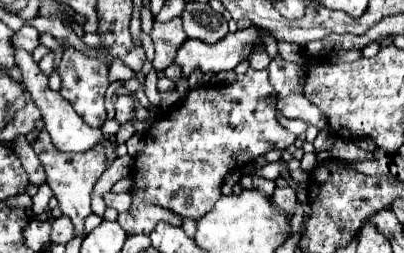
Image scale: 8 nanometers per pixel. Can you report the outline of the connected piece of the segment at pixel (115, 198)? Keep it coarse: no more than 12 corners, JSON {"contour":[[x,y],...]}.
{"contour":[[104,194],[104,202],[118,212],[132,208],[132,196]]}

